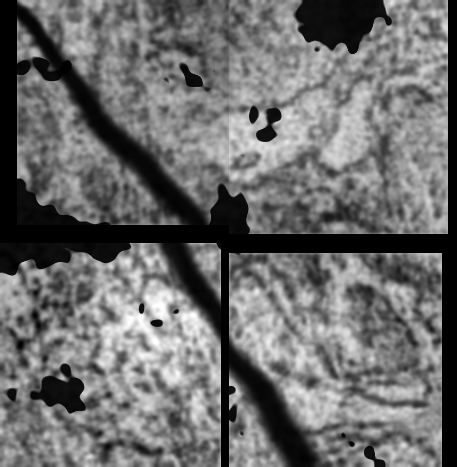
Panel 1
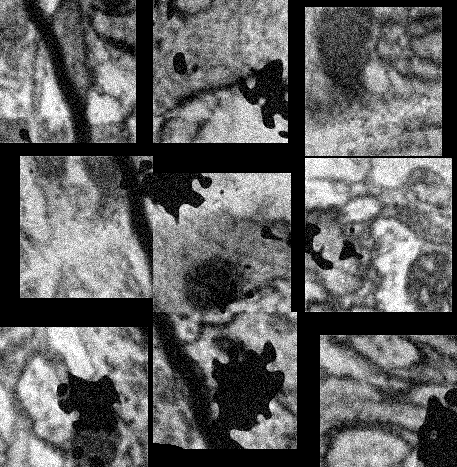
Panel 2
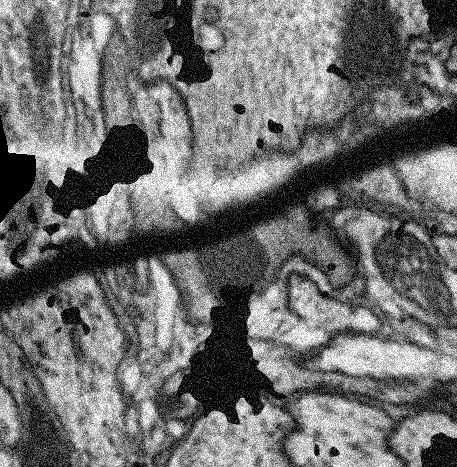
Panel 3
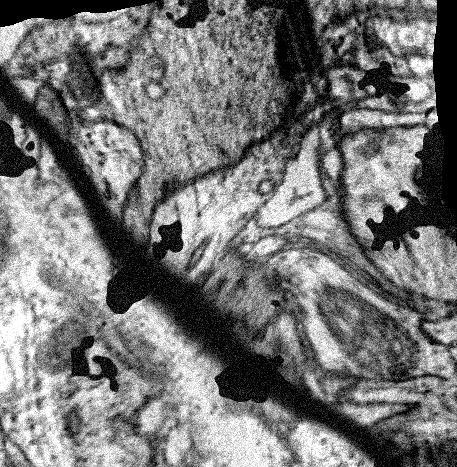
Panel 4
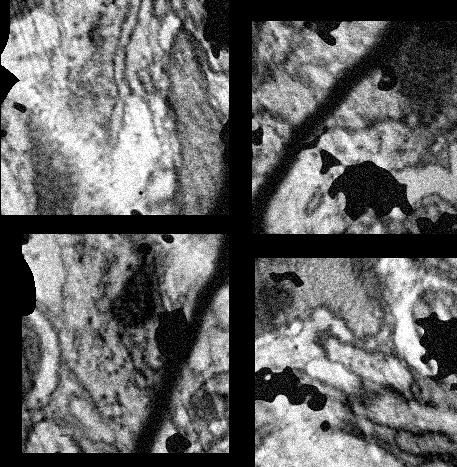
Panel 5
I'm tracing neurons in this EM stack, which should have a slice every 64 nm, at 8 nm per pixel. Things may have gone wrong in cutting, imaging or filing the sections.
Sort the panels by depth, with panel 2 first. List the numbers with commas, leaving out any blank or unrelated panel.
2, 5, 3, 4, 1

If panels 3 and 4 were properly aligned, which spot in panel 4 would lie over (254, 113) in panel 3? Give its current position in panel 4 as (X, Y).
(201, 147)

